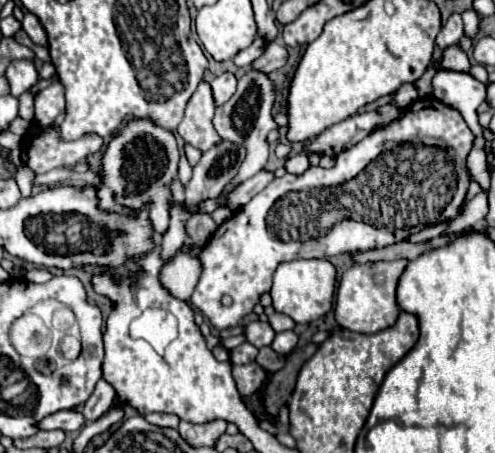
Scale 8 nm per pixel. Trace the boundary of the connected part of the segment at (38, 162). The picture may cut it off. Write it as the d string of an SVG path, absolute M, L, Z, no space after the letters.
M52 129L26 141L28 167L34 173L46 173L56 167L74 167L88 155L100 153L104 145L106 141L98 135L86 135L78 141L68 143L58 137L58 129Z

